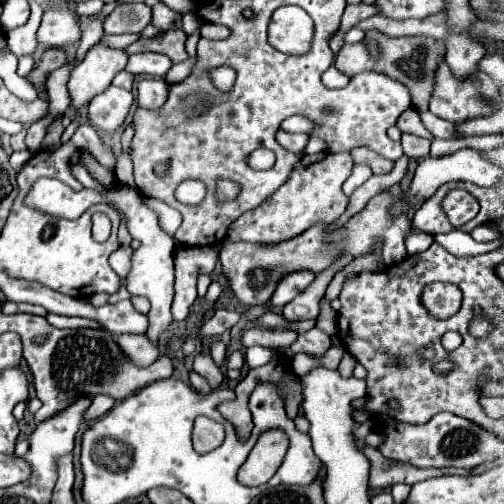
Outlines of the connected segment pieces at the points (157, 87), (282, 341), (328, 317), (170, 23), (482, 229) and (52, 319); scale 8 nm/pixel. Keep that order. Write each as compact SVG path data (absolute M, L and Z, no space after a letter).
M145 78L137 84L137 102L141 108L161 108L167 98L167 82Z
M249 328L243 332L241 342L245 348L261 344L267 348L289 348L297 338L293 330L269 330L269 328Z
M323 298L320 301L320 313L316 323L317 328L328 335L332 335L332 327L337 325L336 315L336 312L331 308L331 304Z
M157 4L153 6L153 20L151 24L155 24L161 32L167 32L169 28L181 28L181 14L169 10L165 4Z
M477 226L471 236L477 240L477 242L491 242L491 240L497 240L499 234L493 230L493 228L487 228L487 226Z
M47 314L45 318L55 328L89 328L89 326L97 326L97 322L89 322L87 318L71 318L71 316L57 316L57 314Z

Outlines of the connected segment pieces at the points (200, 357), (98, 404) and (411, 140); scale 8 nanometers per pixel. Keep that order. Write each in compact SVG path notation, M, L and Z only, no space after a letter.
M199 352L197 356L195 356L195 362L193 362L193 370L197 372L197 374L203 374L207 380L209 380L209 384L211 384L211 388L219 388L219 384L223 382L223 372L217 368L217 364L213 362L213 358L211 358L211 354L203 354L203 352Z
M95 396L89 404L89 408L85 410L85 418L83 418L83 426L95 422L97 418L101 418L105 412L109 412L113 408L115 400L109 398L109 396Z
M401 134L401 144L403 144L403 152L411 158L429 156L431 140L427 140L427 138L419 138L419 136L413 136L413 134Z

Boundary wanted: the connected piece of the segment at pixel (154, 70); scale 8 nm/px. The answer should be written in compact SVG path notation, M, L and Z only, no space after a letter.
M141 52L141 54L131 54L129 62L125 66L127 72L131 74L149 74L149 76L165 76L167 70L171 68L171 60L163 54L157 52Z

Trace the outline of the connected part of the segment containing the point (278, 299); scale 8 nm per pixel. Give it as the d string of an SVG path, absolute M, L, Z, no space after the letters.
M297 272L297 274L289 274L281 280L281 284L277 286L271 304L277 308L283 308L285 304L289 304L297 294L301 294L311 282L315 280L313 272Z

